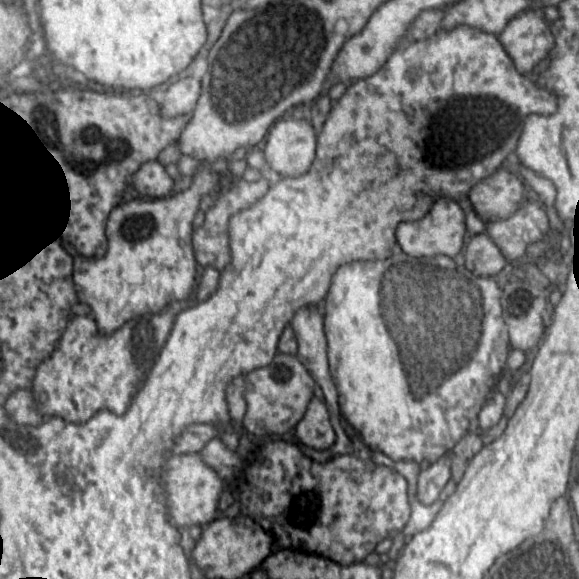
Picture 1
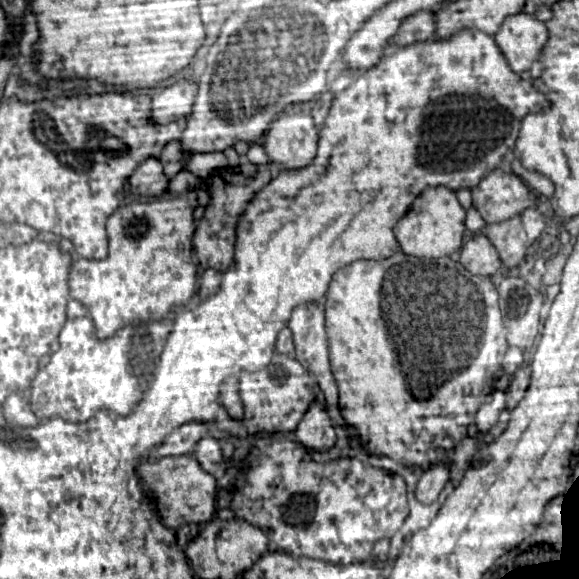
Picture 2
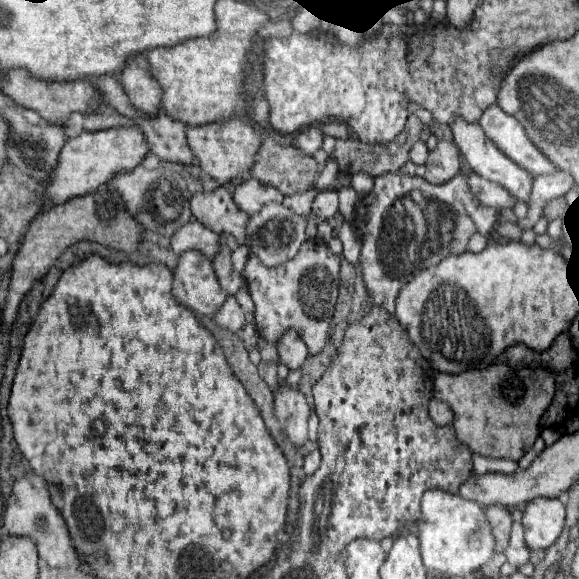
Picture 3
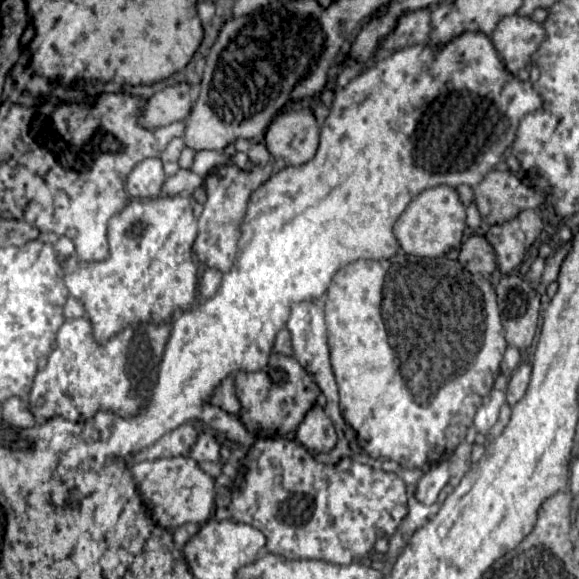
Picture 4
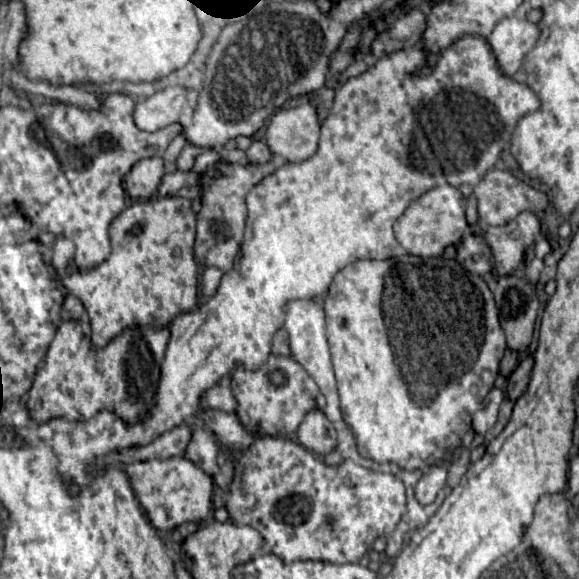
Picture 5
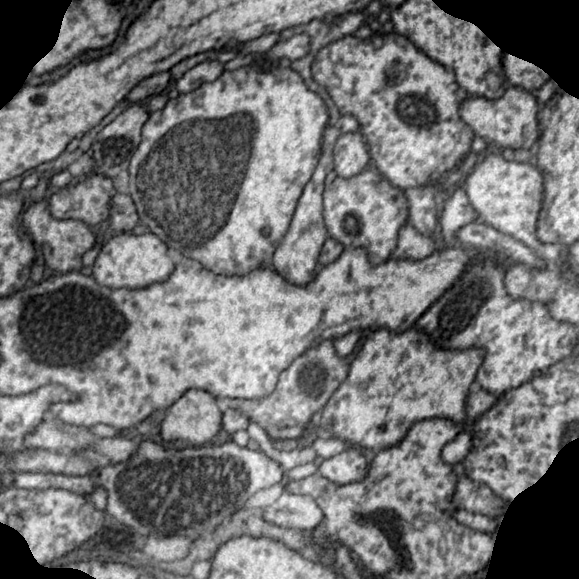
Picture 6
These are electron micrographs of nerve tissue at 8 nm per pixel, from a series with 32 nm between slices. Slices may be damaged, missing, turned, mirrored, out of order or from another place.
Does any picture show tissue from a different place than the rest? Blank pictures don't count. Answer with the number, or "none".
3

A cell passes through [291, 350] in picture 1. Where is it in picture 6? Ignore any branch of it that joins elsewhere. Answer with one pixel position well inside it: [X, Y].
[331, 249]

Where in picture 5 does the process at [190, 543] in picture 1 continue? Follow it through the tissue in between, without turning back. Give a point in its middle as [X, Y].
[179, 536]

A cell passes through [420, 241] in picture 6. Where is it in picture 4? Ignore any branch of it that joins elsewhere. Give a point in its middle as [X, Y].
[226, 397]

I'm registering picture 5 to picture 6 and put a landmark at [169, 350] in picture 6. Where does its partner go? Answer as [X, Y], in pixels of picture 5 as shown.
[353, 171]

